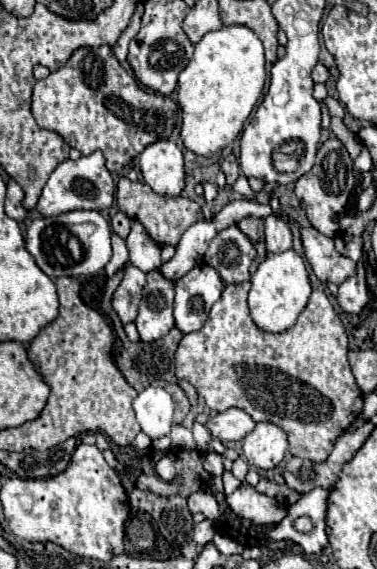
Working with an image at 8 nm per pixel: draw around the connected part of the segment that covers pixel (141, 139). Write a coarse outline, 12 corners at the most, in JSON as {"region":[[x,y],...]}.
{"region":[[112,47],[36,81],[32,115],[120,173],[170,137],[178,107]]}

